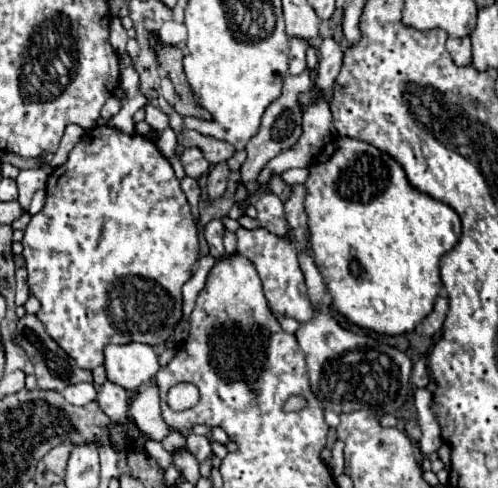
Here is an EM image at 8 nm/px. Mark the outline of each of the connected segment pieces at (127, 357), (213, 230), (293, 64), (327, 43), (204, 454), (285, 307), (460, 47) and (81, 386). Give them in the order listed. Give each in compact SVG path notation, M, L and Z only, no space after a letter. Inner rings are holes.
M126 343L104 349L104 367L108 381L126 391L138 391L142 383L148 383L156 375L160 363L152 345Z
M212 219L210 223L204 225L204 239L210 247L210 255L214 255L216 259L224 257L224 245L222 245L222 235L224 235L224 225L218 219Z
M292 37L290 39L290 75L300 75L306 69L306 49L308 49L308 41L300 39L300 37Z
M332 37L322 41L320 47L320 63L318 63L318 77L316 77L316 87L320 87L322 91L330 91L330 87L336 81L336 75L340 73L342 67L342 59L344 59L344 49L338 41L334 41Z
M190 433L188 441L186 441L186 449L198 459L198 463L202 463L212 453L212 449L210 449L210 437L208 435L192 435Z
M292 185L292 193L290 197L284 201L284 211L286 211L286 221L290 225L288 233L278 237L274 233L270 233L268 229L260 227L260 229L244 229L238 227L236 229L236 239L238 239L238 253L248 257L256 271L258 277L262 281L262 291L264 297L270 305L270 309L282 317L292 317L300 323L306 323L314 317L314 309L308 301L308 293L306 293L306 283L304 283L304 275L300 271L300 263L298 263L298 253L302 249L308 249L308 219L304 213L304 197L306 197L306 187L304 185Z
M450 37L446 41L446 49L452 57L452 61L456 65L470 65L472 63L472 43L470 37L462 37L462 39L454 39Z
M76 383L76 385L66 387L62 391L62 395L72 405L86 405L86 403L96 399L96 389L92 383Z

